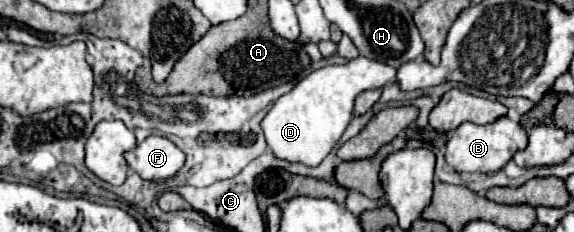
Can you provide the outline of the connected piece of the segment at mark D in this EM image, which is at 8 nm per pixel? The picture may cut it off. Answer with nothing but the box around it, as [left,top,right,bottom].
[262,57,394,167]

